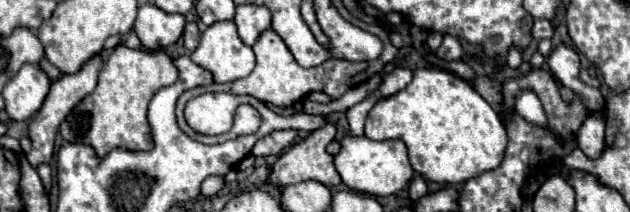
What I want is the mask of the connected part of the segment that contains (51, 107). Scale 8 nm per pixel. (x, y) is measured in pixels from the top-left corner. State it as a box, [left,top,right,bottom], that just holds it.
[26,54,102,168]

